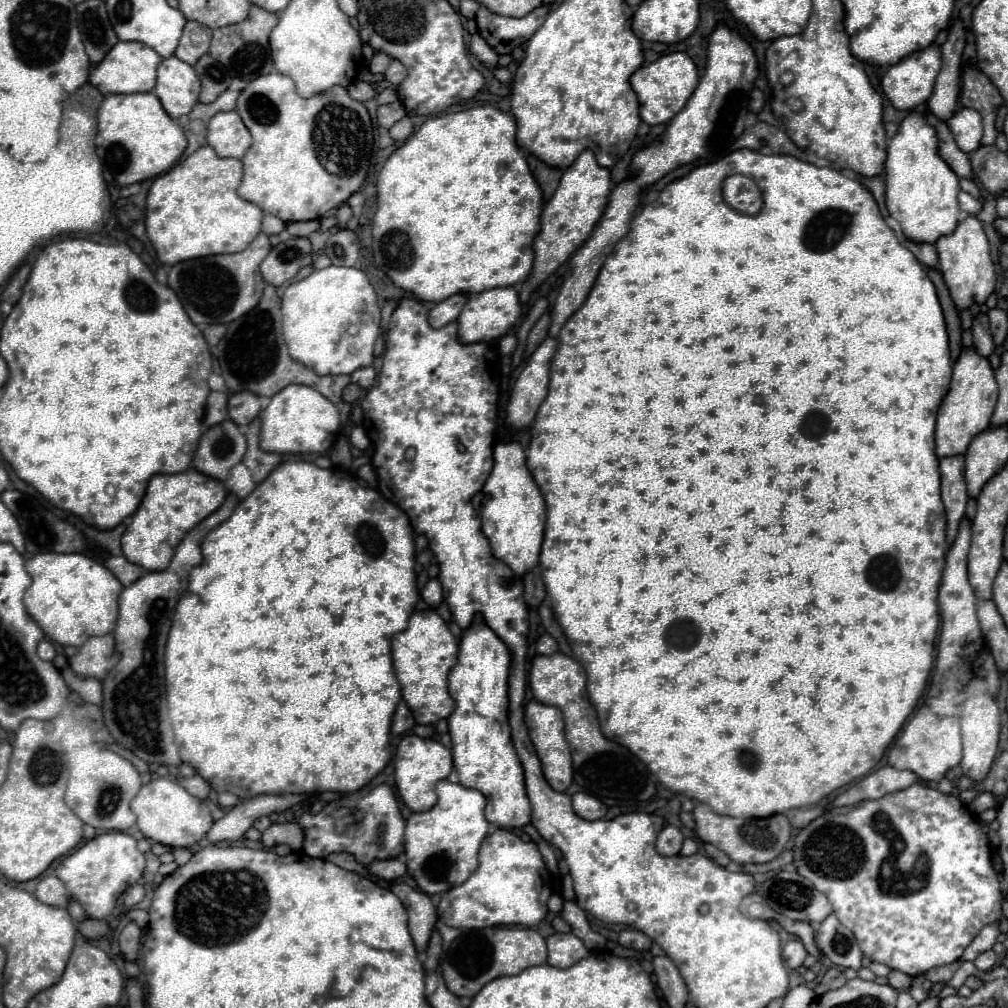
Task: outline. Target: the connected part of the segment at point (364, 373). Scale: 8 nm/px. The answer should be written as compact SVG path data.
M370 365L370 367L364 367L364 369L356 369L356 371L350 375L350 379L352 379L352 383L360 385L362 389L366 389L366 387L370 387L370 385L374 383L376 371L374 371L372 365Z

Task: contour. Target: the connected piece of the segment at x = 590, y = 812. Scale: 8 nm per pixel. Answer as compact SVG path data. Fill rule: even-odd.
M588 793L572 795L572 803L574 803L574 811L584 819L604 819L608 811L608 807L602 801L598 801Z

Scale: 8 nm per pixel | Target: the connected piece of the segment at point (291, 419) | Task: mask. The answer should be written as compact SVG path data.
M288 385L278 391L270 405L260 413L260 447L274 453L326 453L338 435L340 413L334 403L308 385Z

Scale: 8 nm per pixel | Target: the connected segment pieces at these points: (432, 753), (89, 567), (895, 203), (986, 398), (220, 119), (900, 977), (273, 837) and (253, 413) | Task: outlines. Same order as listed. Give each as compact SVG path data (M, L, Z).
M414 733L404 735L394 759L396 789L410 811L426 811L436 805L436 783L446 779L452 771L452 753L440 741L424 739Z
M38 553L26 561L26 571L32 577L32 585L24 593L24 605L30 617L42 627L46 637L62 647L80 647L88 637L106 635L114 631L118 617L118 597L122 593L122 583L96 559L84 553Z
M910 111L900 121L896 135L887 141L886 153L886 205L890 215L900 221L904 235L918 243L934 243L938 237L952 233L960 219L960 179L938 155L936 129L928 125L920 111Z
M974 347L962 349L958 361L954 363L952 371L952 381L950 389L944 395L938 411L938 421L936 421L936 455L938 457L952 457L952 455L962 455L970 441L982 433L984 429L990 427L990 417L994 413L994 405L998 399L998 385L994 377L994 369L990 361Z
M236 111L216 113L208 125L208 145L220 157L242 159L246 149L252 145L250 131L242 123Z
M890 971L888 983L890 983L894 989L898 989L898 991L906 991L906 989L912 985L912 977L906 975L906 973L902 973L902 971Z
M274 823L274 825L270 825L270 827L262 833L262 843L264 843L266 847L274 847L274 845L284 843L284 845L288 845L290 849L300 851L302 845L304 845L304 829L302 829L298 823Z
M230 393L228 415L236 425L248 425L260 413L260 397L254 393Z

